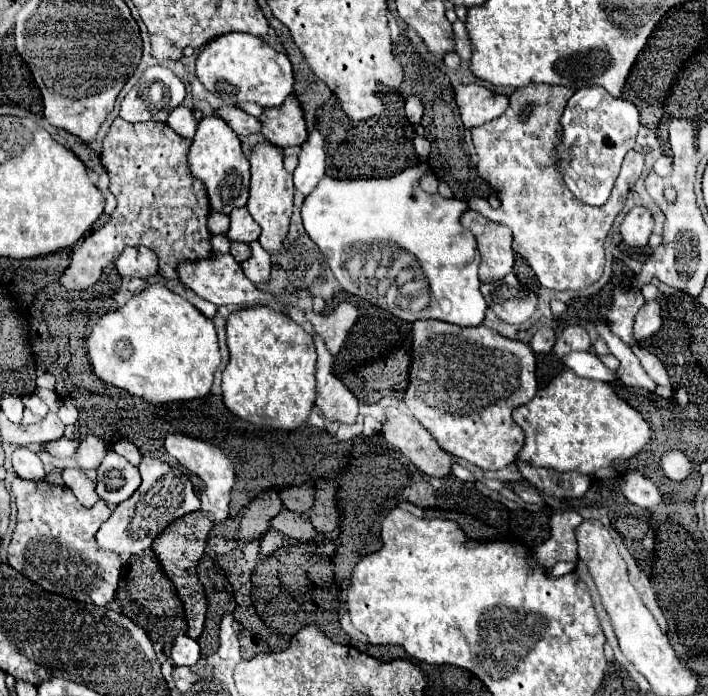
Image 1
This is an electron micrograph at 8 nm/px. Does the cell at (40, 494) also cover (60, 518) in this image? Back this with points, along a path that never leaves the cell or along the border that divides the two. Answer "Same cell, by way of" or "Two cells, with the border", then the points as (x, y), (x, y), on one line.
Same cell, by way of (54, 504)

